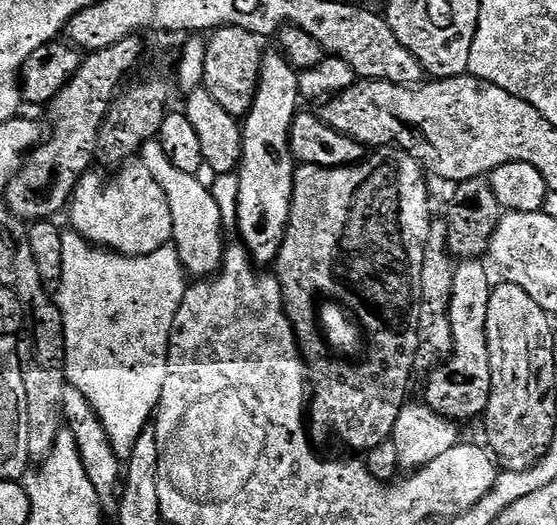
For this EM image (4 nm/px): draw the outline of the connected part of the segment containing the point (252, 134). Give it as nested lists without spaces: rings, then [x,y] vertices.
[[[270,52],[263,59],[262,81],[242,124],[243,153],[237,177],[239,239],[260,266],[278,259],[290,226],[298,171],[292,135],[302,100],[299,71],[278,54]]]

